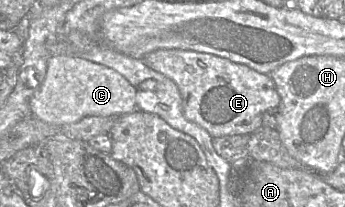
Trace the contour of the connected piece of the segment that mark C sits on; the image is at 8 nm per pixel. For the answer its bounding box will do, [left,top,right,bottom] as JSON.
[30,55,136,125]

